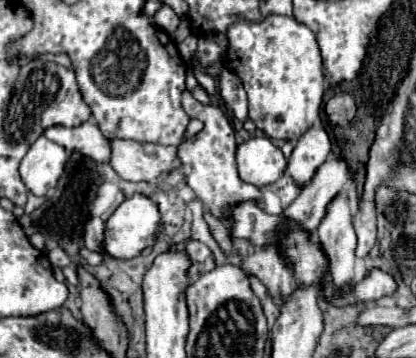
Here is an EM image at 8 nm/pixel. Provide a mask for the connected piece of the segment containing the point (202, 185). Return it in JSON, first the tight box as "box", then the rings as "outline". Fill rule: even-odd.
{"box":[178,91,266,217],"outline":[[[184,91],[182,107],[190,117],[196,117],[196,119],[200,119],[204,123],[204,129],[196,137],[184,141],[178,147],[178,157],[180,157],[182,165],[186,165],[186,163],[192,165],[192,171],[186,177],[186,183],[196,193],[196,197],[202,199],[204,207],[212,215],[218,217],[218,215],[222,215],[222,211],[226,211],[226,207],[234,207],[234,203],[246,203],[246,199],[254,199],[254,203],[258,203],[258,207],[264,209],[266,203],[264,203],[260,187],[248,185],[238,177],[236,159],[234,159],[234,155],[236,155],[234,129],[228,123],[228,119],[224,117],[224,113],[214,105],[198,103],[188,91]]]}

